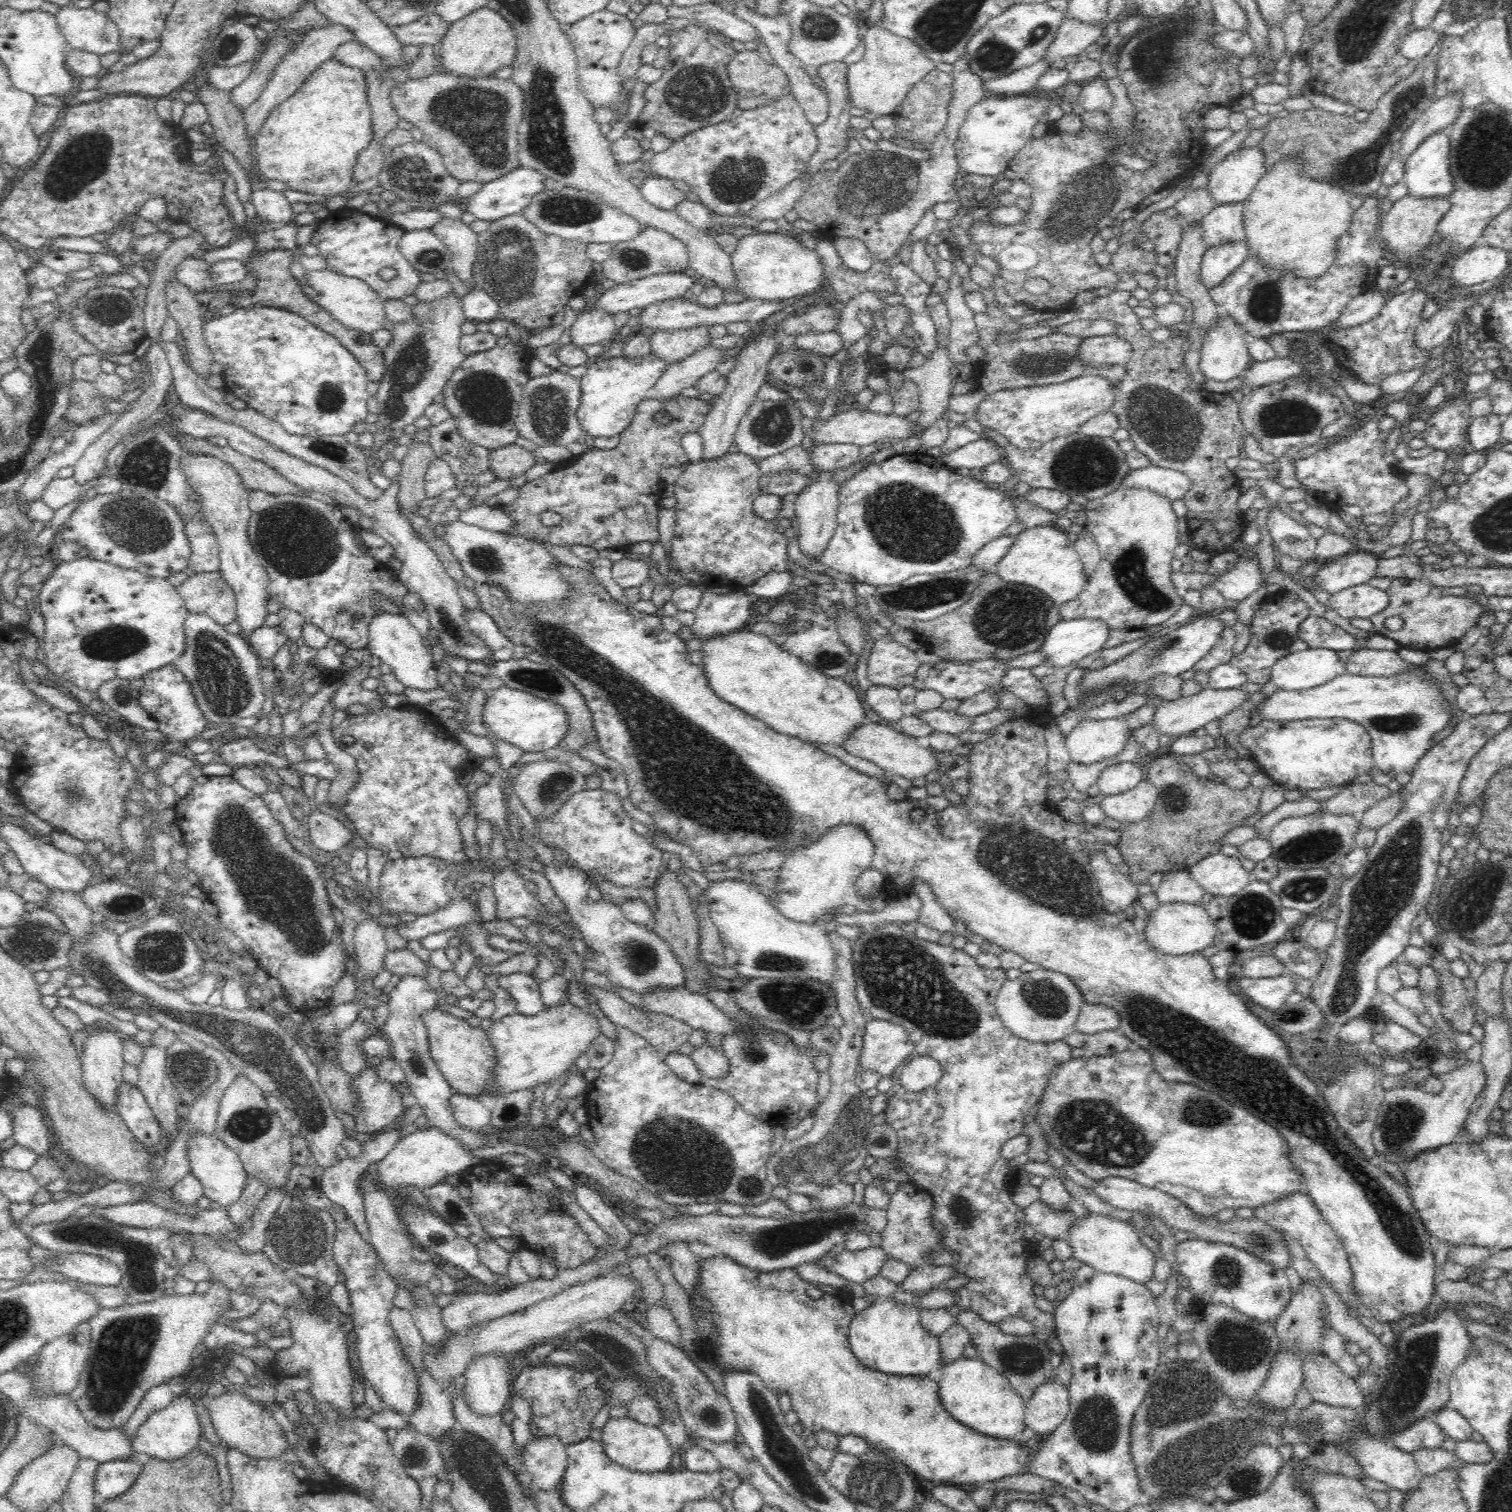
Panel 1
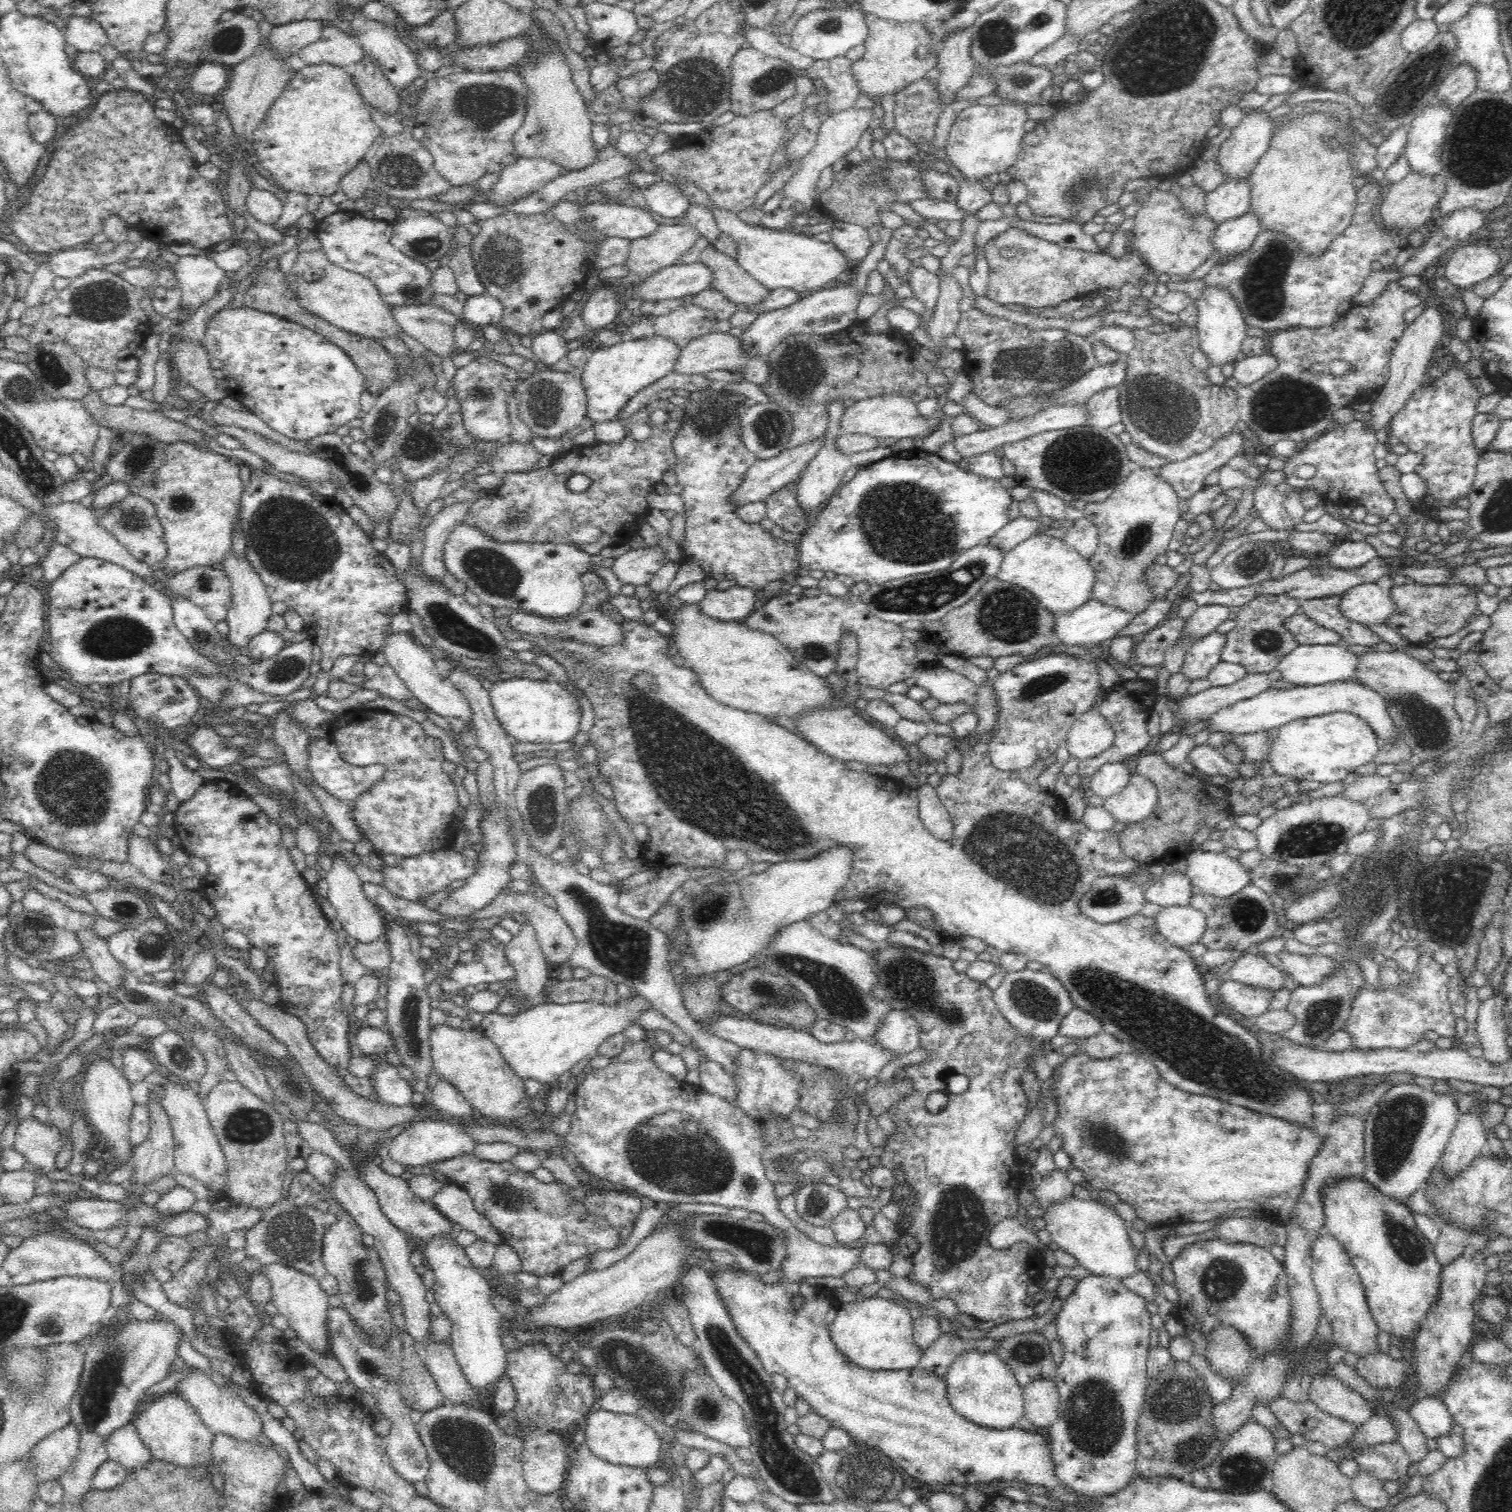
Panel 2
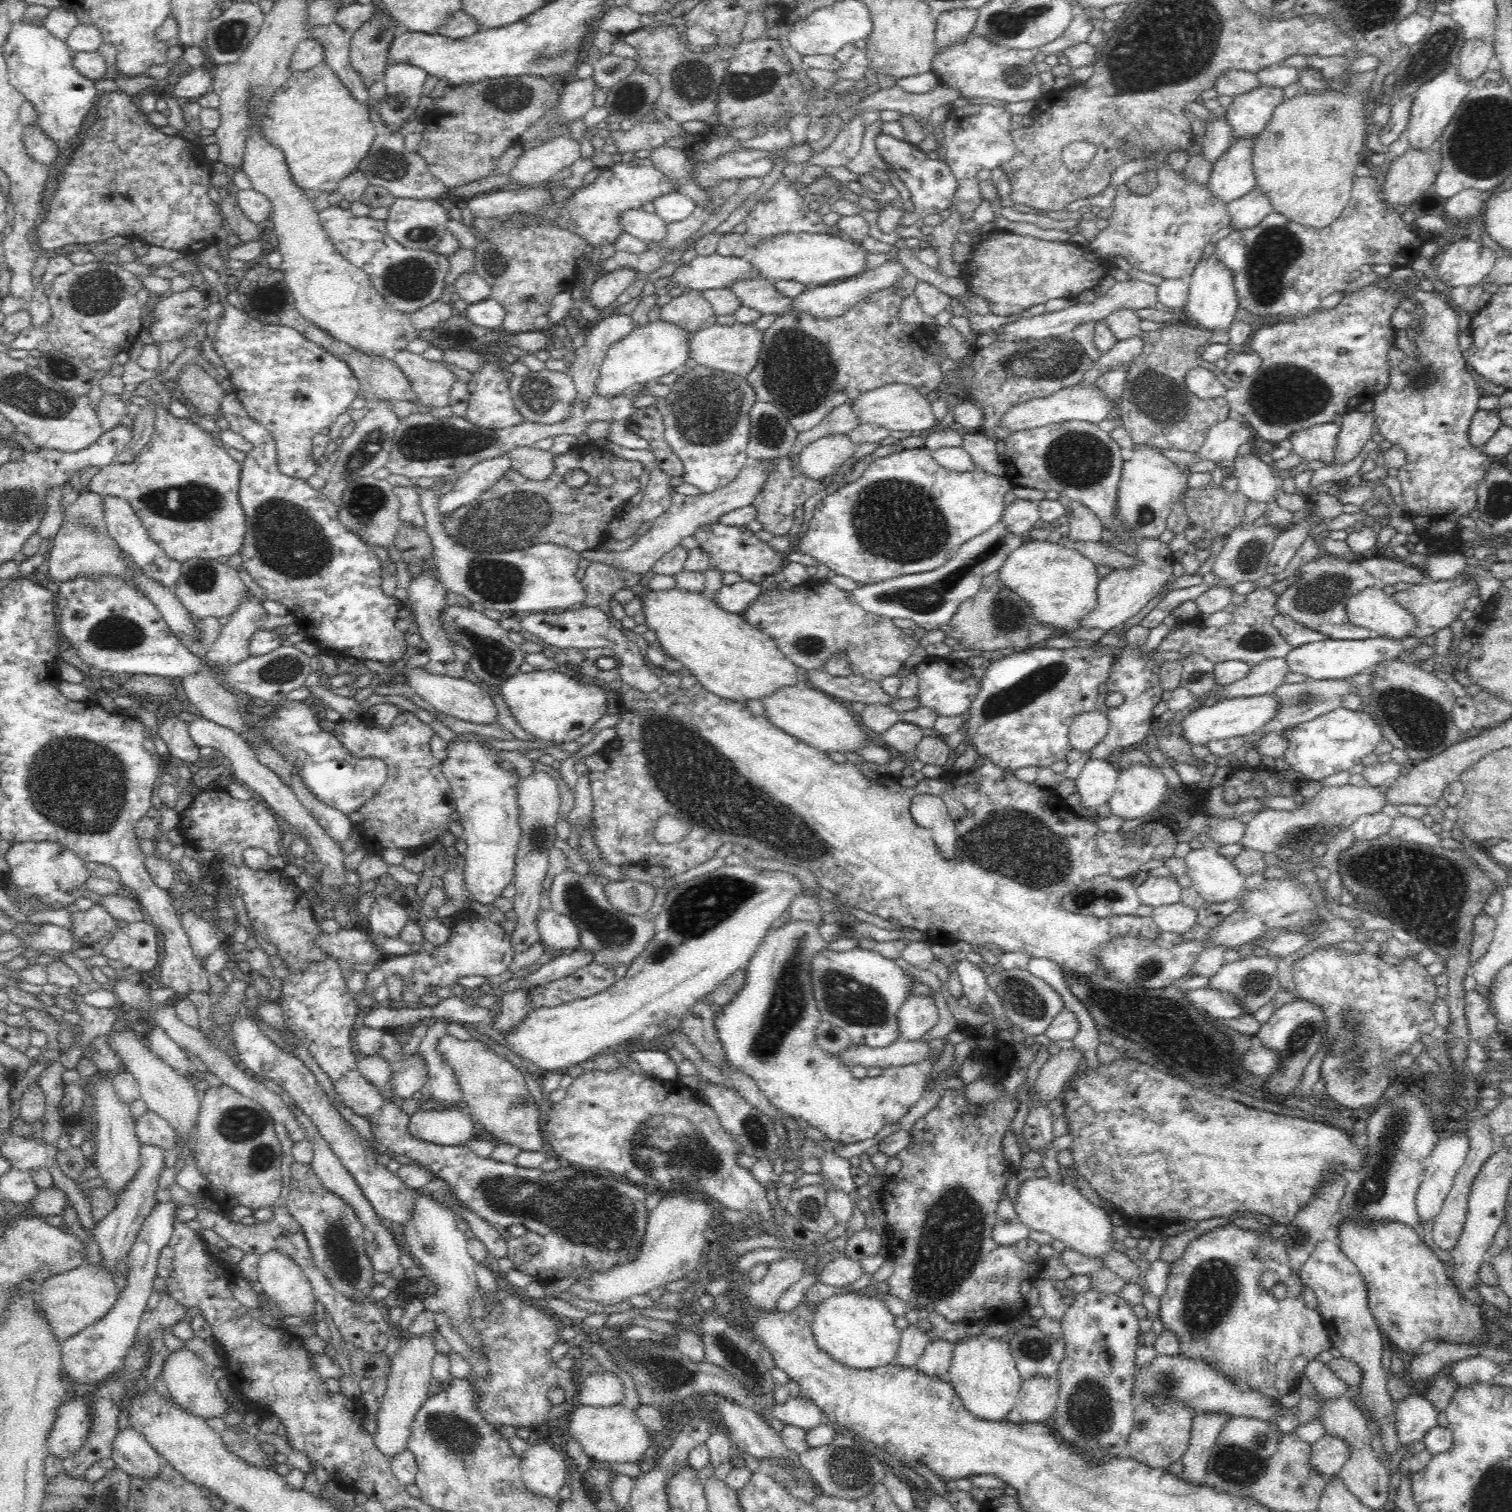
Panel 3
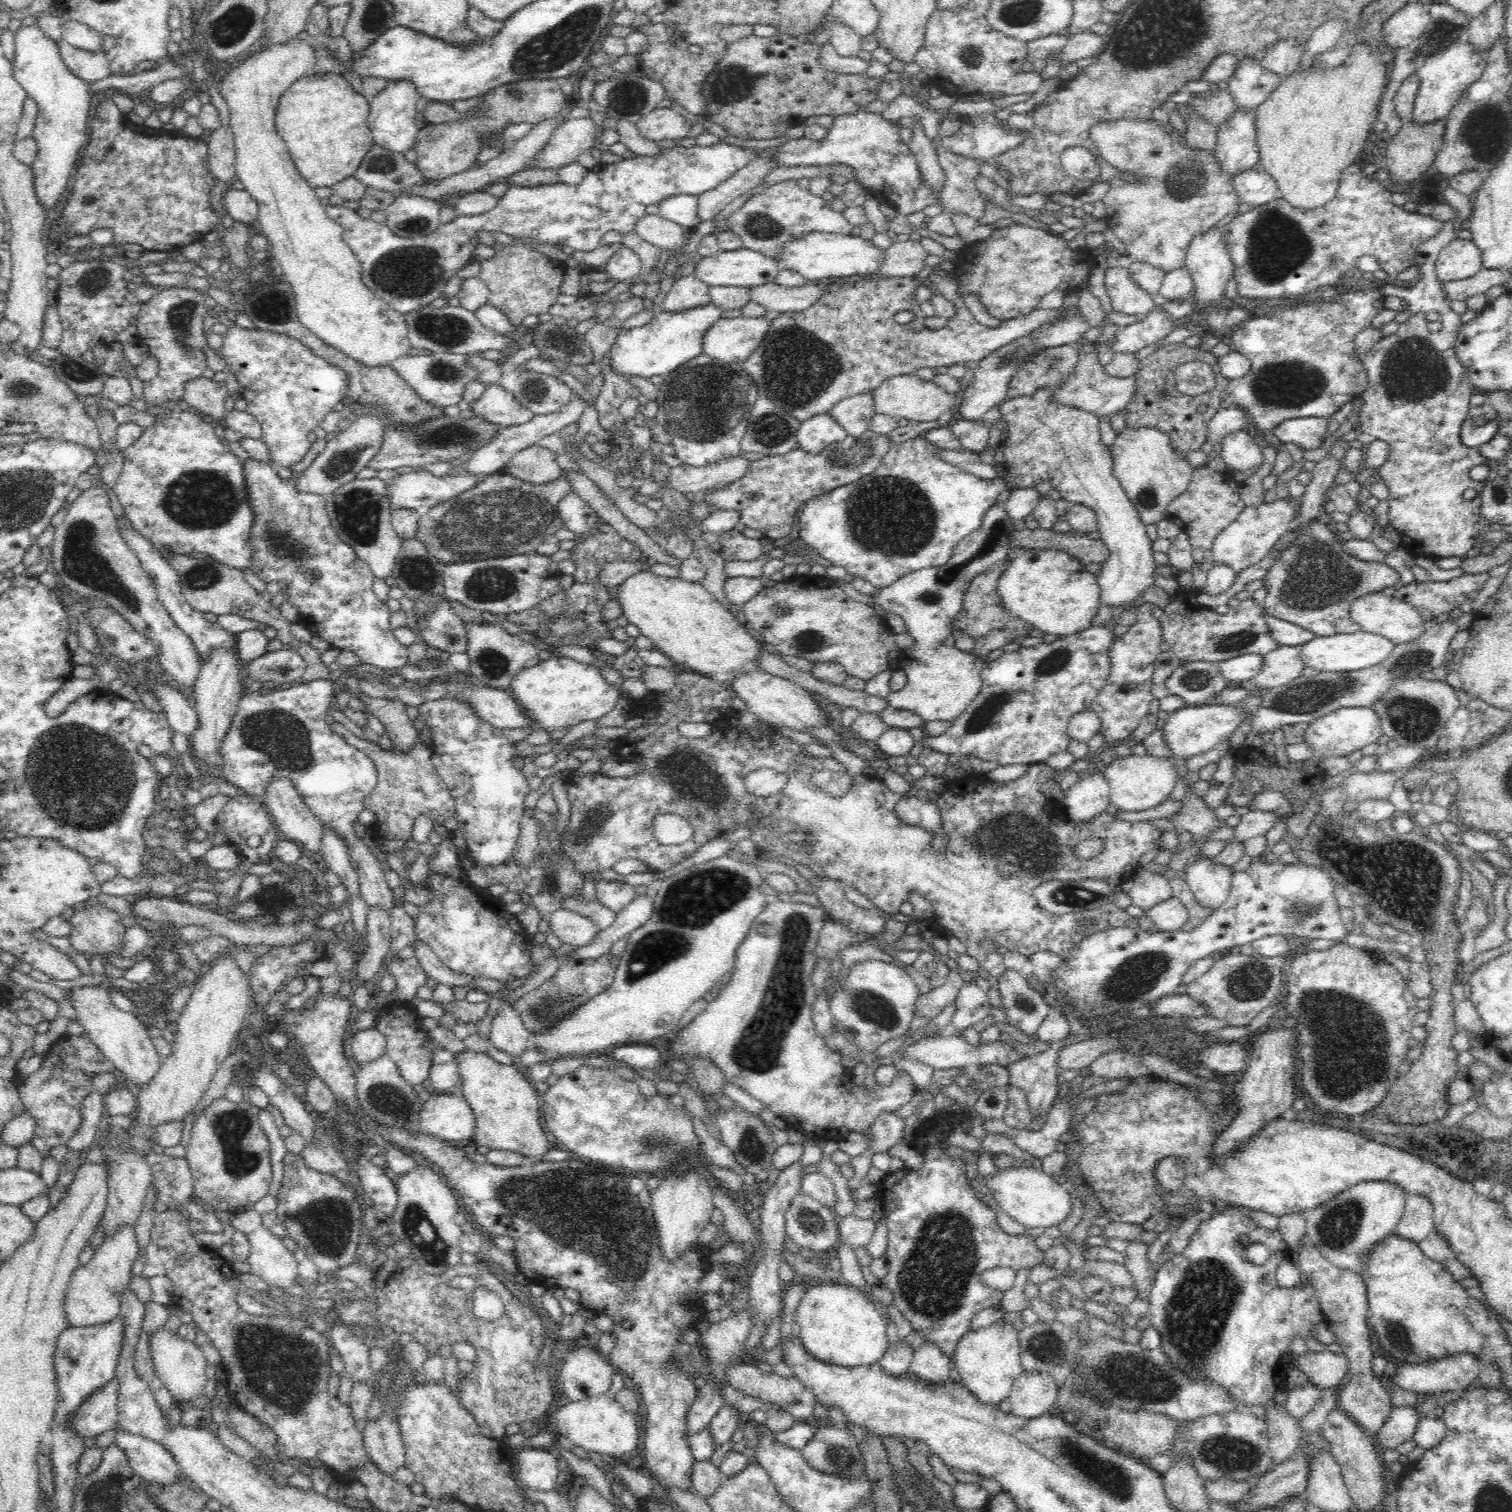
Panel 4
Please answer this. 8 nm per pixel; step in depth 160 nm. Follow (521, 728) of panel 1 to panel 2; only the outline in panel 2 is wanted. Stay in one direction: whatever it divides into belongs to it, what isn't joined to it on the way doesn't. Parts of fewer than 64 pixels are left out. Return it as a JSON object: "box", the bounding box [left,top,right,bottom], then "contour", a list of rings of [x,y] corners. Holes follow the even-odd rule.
{"box":[489,680,581,745],"contour":[[[497,680],[489,689],[489,697],[494,716],[513,742],[556,745],[570,741],[578,733],[581,706],[557,681]]]}

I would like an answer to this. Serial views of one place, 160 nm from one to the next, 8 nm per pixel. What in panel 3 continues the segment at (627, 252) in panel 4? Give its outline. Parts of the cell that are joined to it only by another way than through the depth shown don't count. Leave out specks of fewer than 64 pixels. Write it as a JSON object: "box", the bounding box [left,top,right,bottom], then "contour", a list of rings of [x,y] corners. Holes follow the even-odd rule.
{"box":[589,267,636,314],"contour":[[[624,267],[614,272],[603,273],[591,287],[589,300],[591,306],[602,314],[610,312],[616,299],[629,288],[634,281],[636,271]]]}

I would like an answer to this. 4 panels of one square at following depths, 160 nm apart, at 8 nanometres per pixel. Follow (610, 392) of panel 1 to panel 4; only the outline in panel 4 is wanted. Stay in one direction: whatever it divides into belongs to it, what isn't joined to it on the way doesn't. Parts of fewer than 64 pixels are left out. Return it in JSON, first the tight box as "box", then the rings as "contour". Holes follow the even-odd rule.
{"box":[608,303,722,378],"contour":[[[712,303],[677,313],[659,311],[656,318],[644,326],[620,330],[608,352],[610,369],[626,378],[667,375],[702,354],[702,336],[718,319],[722,319],[722,311]]]}

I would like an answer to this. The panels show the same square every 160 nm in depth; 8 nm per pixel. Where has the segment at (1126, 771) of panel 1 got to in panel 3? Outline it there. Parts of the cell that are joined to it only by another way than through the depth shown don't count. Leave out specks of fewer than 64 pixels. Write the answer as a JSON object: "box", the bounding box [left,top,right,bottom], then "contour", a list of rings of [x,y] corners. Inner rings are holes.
{"box":[1075,760,1119,810],"contour":[[[1090,760],[1075,780],[1081,803],[1092,810],[1106,804],[1117,787],[1119,772],[1114,761]]]}

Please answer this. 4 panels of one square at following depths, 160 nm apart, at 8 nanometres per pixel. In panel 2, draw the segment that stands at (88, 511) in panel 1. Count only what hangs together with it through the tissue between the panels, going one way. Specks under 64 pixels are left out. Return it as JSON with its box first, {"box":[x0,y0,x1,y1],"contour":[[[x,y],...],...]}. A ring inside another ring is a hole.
{"box":[93,493,168,574],"contour":[[[129,493],[123,500],[114,505],[103,507],[93,507],[97,524],[104,528],[123,548],[126,548],[134,558],[148,565],[150,569],[159,574],[162,570],[163,562],[168,558],[168,545],[166,545],[166,533],[162,521],[158,519],[156,505],[150,500]]]}

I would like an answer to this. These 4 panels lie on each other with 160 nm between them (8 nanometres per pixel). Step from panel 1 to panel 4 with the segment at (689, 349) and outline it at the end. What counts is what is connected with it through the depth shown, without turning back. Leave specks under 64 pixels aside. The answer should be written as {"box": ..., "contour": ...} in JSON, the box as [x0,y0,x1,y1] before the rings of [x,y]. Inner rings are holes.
{"box":[660,274,710,313],"contour":[[[691,274],[675,280],[671,290],[660,305],[660,311],[668,313],[682,312],[710,303],[709,287]]]}

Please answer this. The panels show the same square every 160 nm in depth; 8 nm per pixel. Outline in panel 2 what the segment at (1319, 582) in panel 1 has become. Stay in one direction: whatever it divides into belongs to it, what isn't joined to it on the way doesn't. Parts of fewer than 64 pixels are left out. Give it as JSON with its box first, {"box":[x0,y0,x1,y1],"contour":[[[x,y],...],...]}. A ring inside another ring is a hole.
{"box":[1328,542,1379,571],"contour":[[[1343,542],[1336,547],[1328,559],[1330,566],[1342,571],[1353,571],[1379,558],[1376,550],[1366,542]]]}

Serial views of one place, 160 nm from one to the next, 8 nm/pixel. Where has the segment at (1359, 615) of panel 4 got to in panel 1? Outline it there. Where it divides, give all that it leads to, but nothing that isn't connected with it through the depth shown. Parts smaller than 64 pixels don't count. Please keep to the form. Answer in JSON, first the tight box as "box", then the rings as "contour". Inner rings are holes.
{"box":[1328,584,1388,619],"contour":[[[1359,584],[1331,594],[1328,606],[1343,619],[1370,619],[1388,607],[1388,593],[1370,585]]]}

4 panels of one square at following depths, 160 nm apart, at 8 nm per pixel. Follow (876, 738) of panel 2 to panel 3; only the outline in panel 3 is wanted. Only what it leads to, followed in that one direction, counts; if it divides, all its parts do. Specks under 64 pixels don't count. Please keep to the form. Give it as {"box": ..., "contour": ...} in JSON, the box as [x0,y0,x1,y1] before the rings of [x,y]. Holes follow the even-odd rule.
{"box":[763,687,874,753],"contour":[[[800,687],[785,688],[766,697],[763,703],[766,706],[766,717],[774,726],[799,738],[812,748],[817,748],[820,752],[858,753],[874,741],[847,707],[835,702],[823,691]]]}

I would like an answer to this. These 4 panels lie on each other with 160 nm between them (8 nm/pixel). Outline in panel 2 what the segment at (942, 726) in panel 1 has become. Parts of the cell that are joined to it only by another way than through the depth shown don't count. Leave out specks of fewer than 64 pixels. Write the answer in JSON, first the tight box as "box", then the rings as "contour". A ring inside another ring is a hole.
{"box":[861,685,937,728],"contour":[[[861,685],[861,694],[868,700],[874,700],[874,698],[885,698],[889,703],[899,712],[902,719],[913,720],[919,723],[927,724],[929,728],[933,728],[937,723],[931,711],[926,710],[921,703],[912,700],[906,695],[895,695],[887,690],[878,690]]]}

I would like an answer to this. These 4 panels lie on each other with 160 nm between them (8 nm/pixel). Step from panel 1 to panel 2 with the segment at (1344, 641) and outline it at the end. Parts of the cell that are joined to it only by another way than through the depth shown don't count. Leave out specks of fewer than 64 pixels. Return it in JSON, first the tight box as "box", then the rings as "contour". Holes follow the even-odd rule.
{"box":[1285,613,1343,645],"contour":[[[1303,613],[1286,620],[1285,626],[1300,645],[1343,644],[1342,638],[1337,632],[1316,625],[1314,620]]]}

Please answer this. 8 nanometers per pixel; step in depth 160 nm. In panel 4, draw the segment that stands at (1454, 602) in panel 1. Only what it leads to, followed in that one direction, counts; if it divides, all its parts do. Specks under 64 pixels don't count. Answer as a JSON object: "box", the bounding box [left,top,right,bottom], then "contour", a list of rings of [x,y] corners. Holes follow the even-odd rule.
{"box":[1394,573,1488,624],"contour":[[[1466,573],[1443,582],[1429,579],[1404,585],[1395,592],[1394,597],[1418,610],[1428,624],[1441,615],[1460,609],[1467,600],[1466,596],[1482,590],[1488,579],[1488,573]]]}

